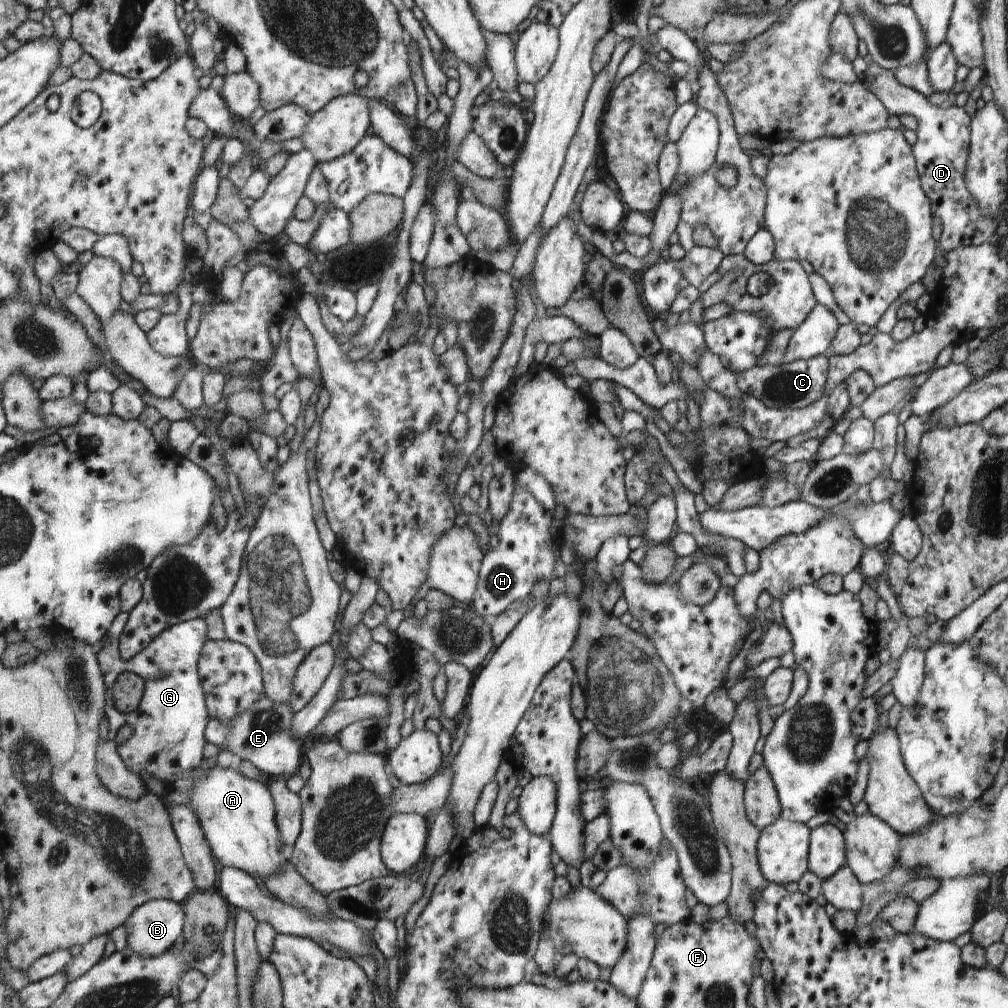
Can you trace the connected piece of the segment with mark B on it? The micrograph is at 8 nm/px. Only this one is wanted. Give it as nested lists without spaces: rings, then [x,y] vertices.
[[[154,899],[136,909],[129,922],[124,924],[126,928],[127,946],[132,946],[138,954],[148,958],[160,958],[164,956],[180,940],[184,934],[188,915],[185,905],[168,899]]]

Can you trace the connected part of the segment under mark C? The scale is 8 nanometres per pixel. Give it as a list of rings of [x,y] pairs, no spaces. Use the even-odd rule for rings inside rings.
[[[828,356],[799,360],[781,365],[762,365],[738,374],[736,386],[744,394],[758,398],[768,408],[801,409],[822,398],[828,376]]]

